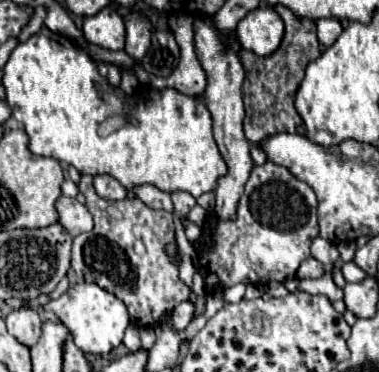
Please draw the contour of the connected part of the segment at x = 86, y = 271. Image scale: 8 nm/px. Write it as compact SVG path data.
M82 175L78 185L86 197L86 207L94 217L94 229L74 237L72 269L86 283L94 281L108 293L118 297L130 315L132 325L152 327L166 311L172 313L176 305L190 299L190 289L178 279L178 265L174 265L164 247L174 241L172 213L146 207L140 199L104 201L92 187L92 177Z

